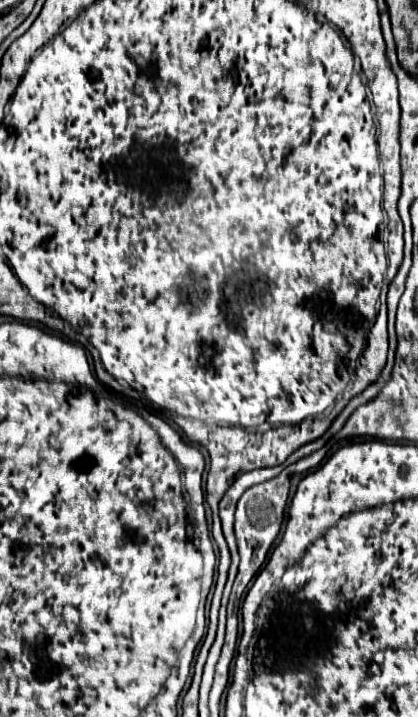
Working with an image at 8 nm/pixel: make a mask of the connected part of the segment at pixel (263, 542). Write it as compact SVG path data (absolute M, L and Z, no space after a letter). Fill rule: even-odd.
M333 439L328 441L325 446L304 458L300 458L298 462L286 466L276 478L272 480L266 480L262 484L256 484L252 488L248 488L242 498L238 500L238 508L236 508L236 524L234 524L234 530L236 530L236 540L238 540L238 550L240 550L240 568L238 568L238 576L234 580L234 586L232 586L232 592L230 594L227 615L228 624L226 624L226 634L224 648L222 648L222 656L220 656L220 662L216 666L216 678L214 678L214 692L220 690L224 692L226 686L228 686L228 670L230 670L230 662L232 662L232 656L234 656L234 648L236 648L236 636L238 636L238 604L240 604L240 598L242 598L242 592L246 590L248 582L256 576L256 572L260 570L260 566L264 564L266 560L266 554L270 550L270 546L274 544L274 540L278 538L280 534L280 526L284 522L284 510L286 510L286 502L288 502L288 492L290 492L290 476L294 474L302 474L306 470L312 470L319 466L326 457Z

